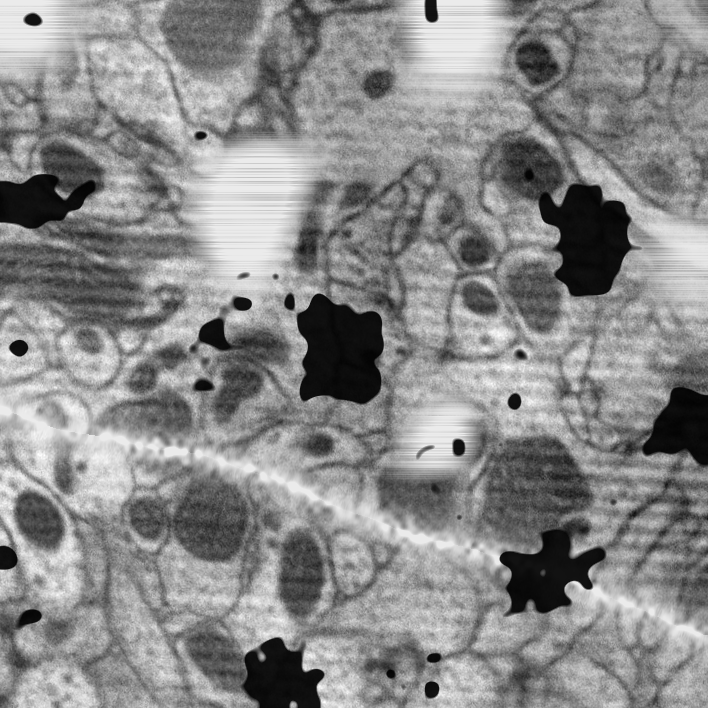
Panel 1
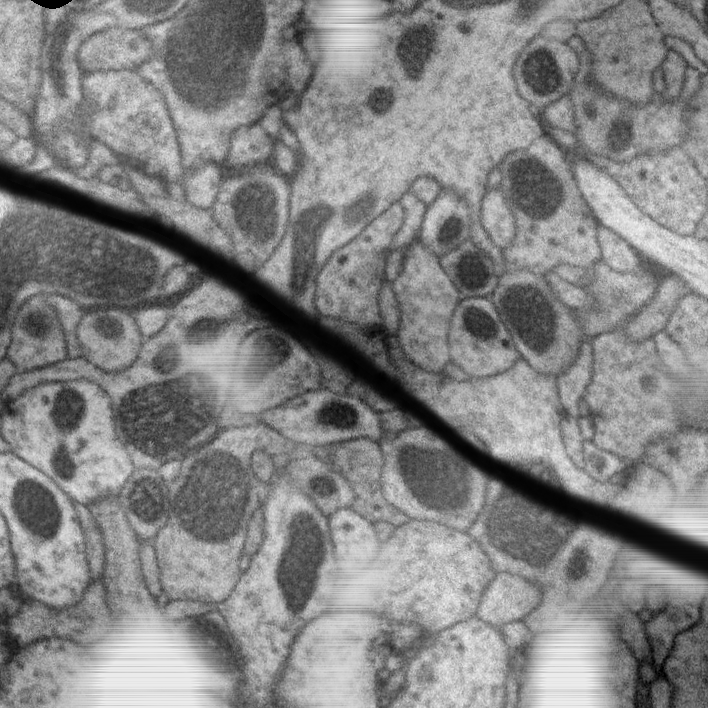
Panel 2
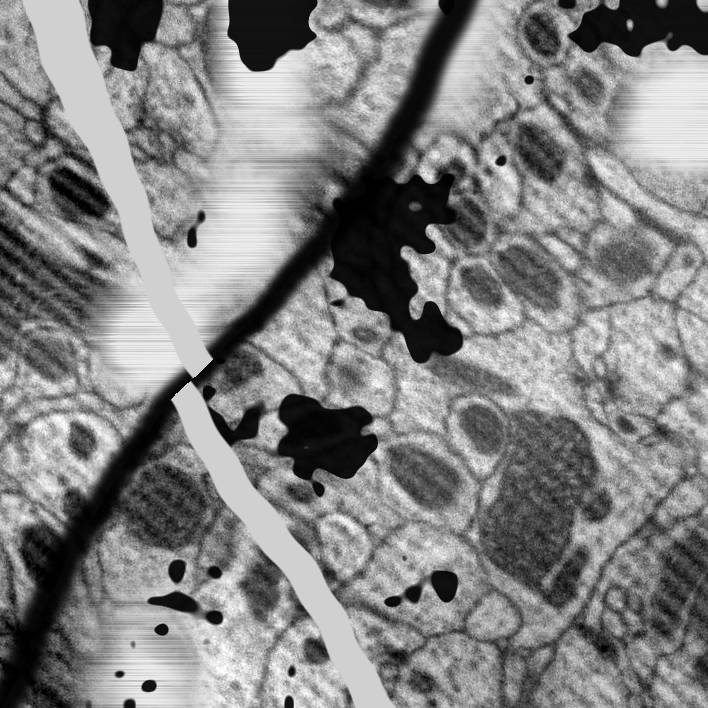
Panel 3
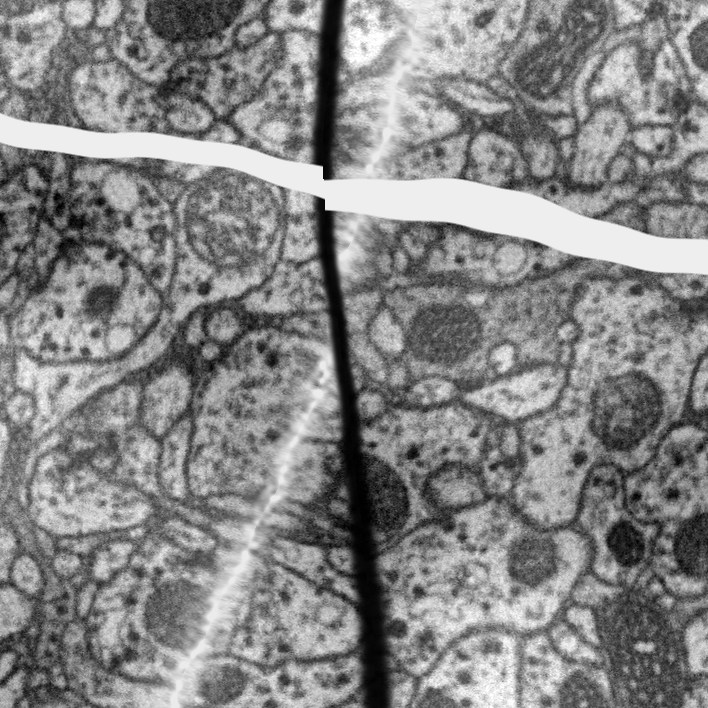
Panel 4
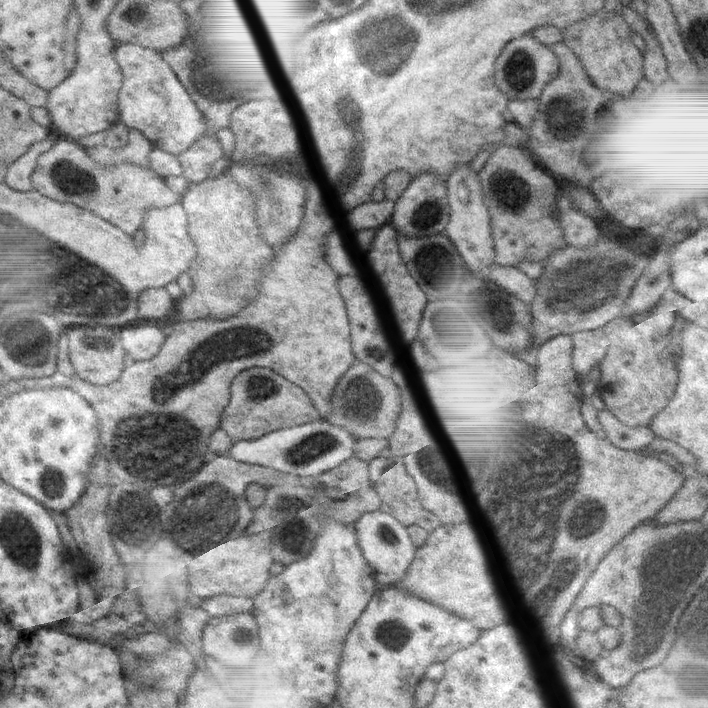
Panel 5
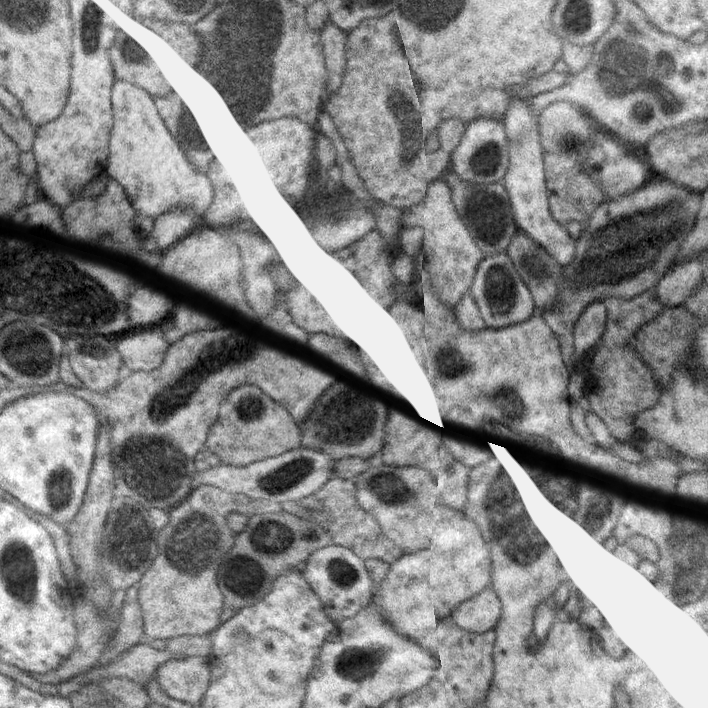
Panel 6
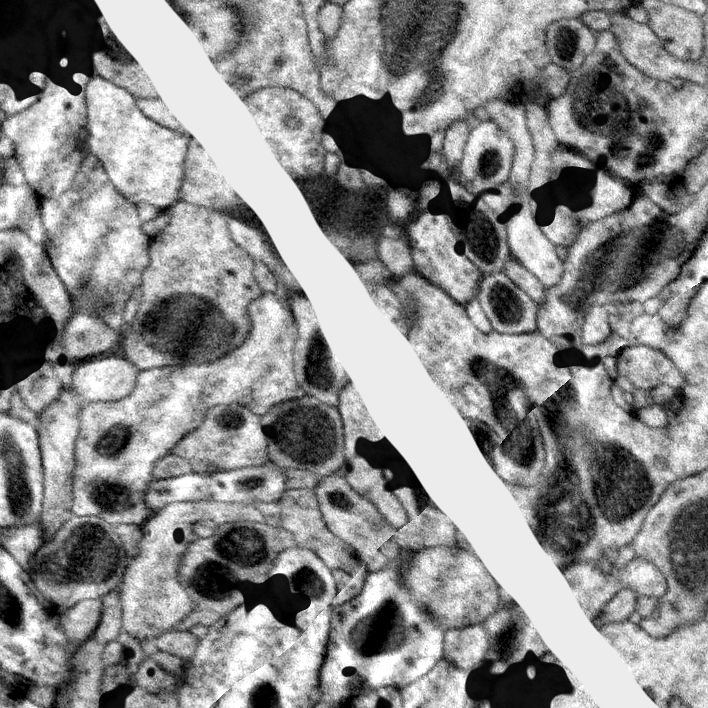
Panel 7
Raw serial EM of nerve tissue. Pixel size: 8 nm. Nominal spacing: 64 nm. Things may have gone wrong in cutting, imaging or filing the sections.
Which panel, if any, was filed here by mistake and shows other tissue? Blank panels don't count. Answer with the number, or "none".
4

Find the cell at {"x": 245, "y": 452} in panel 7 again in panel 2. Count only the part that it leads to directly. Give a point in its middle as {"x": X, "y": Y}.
{"x": 272, "y": 368}

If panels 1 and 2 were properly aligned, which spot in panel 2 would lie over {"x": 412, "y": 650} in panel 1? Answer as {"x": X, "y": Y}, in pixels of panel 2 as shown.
{"x": 415, "y": 623}

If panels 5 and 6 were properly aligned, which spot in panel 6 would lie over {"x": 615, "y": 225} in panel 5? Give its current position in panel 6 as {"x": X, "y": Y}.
{"x": 661, "y": 182}

